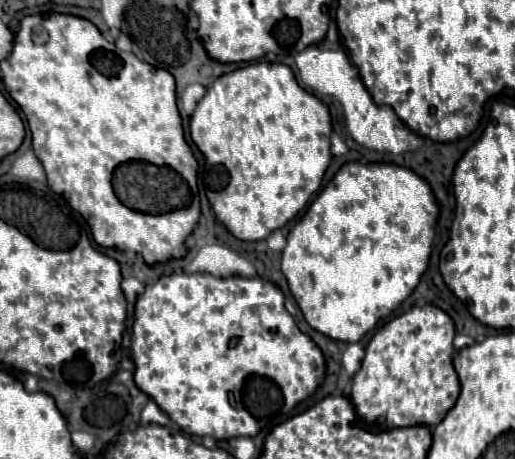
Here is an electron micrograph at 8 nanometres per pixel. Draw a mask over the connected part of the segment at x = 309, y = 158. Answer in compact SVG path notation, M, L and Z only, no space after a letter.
M260 61L260 63L252 63L252 65L240 67L240 69L232 71L232 73L226 73L226 75L218 77L208 87L208 93L204 95L204 99L198 103L196 111L190 117L190 137L192 137L192 141L198 145L198 149L206 157L206 165L208 165L208 171L206 171L206 195L208 195L208 201L210 201L214 213L226 225L226 229L232 231L242 241L260 241L268 233L284 227L290 219L294 219L304 209L304 205L308 203L310 195L314 195L321 188L326 167L328 167L328 163L332 159L332 153L330 153L330 133L332 133L332 123L330 123L328 107L320 99L316 99L314 95L306 93L296 83L296 77L294 77L294 73L292 73L292 69L288 65Z

